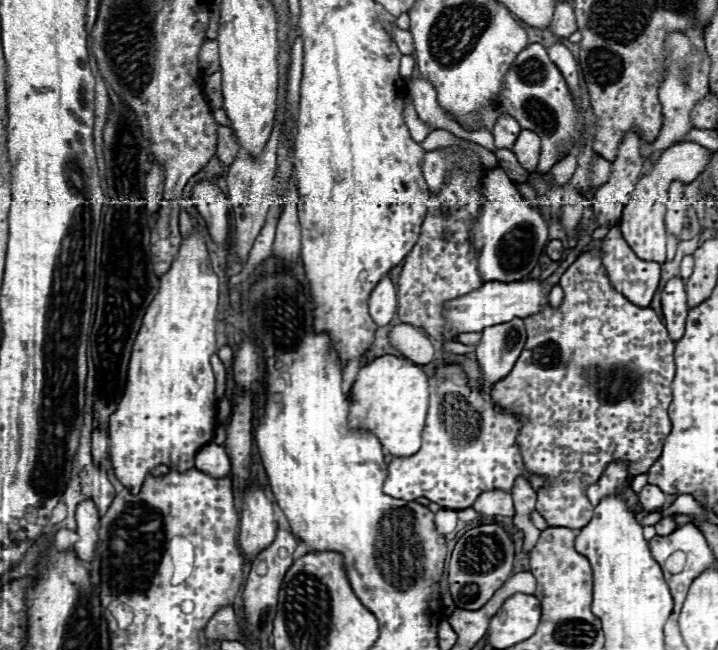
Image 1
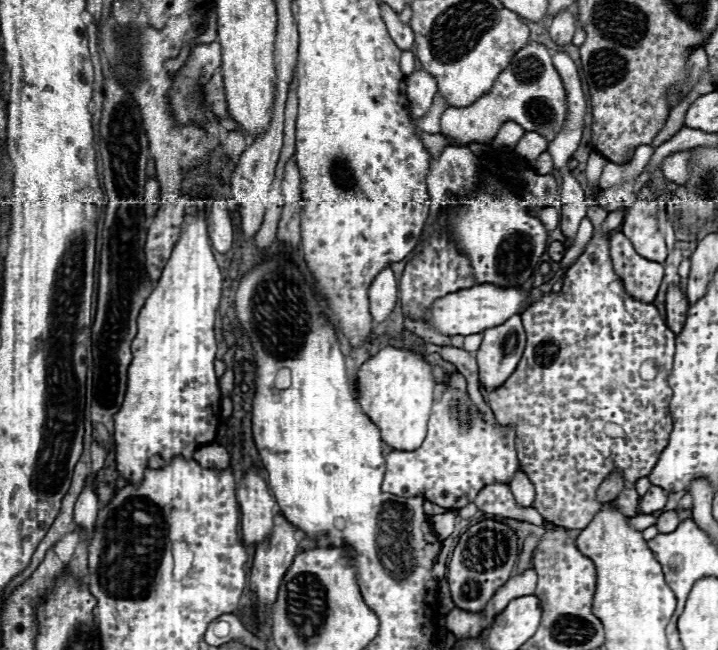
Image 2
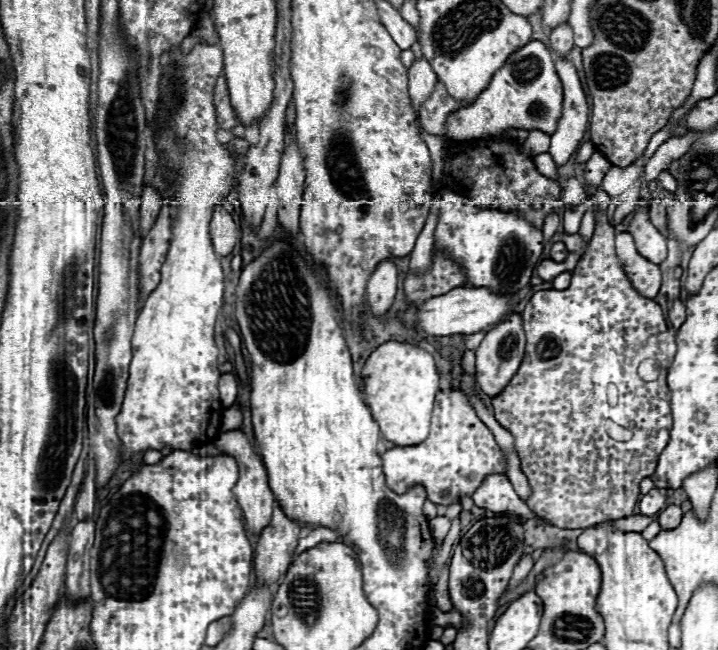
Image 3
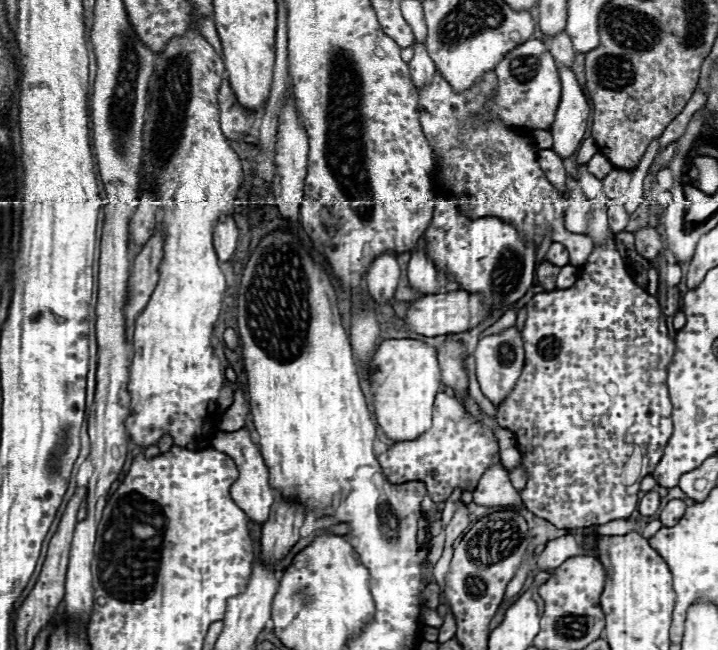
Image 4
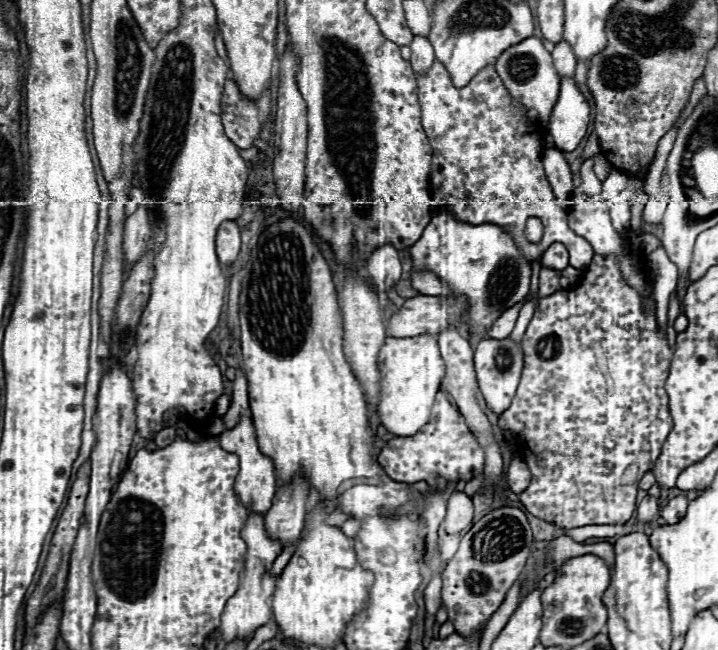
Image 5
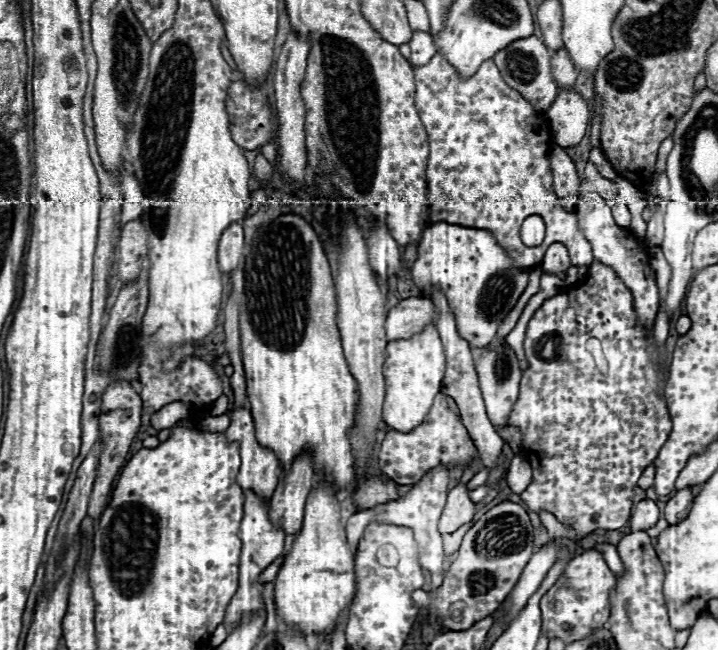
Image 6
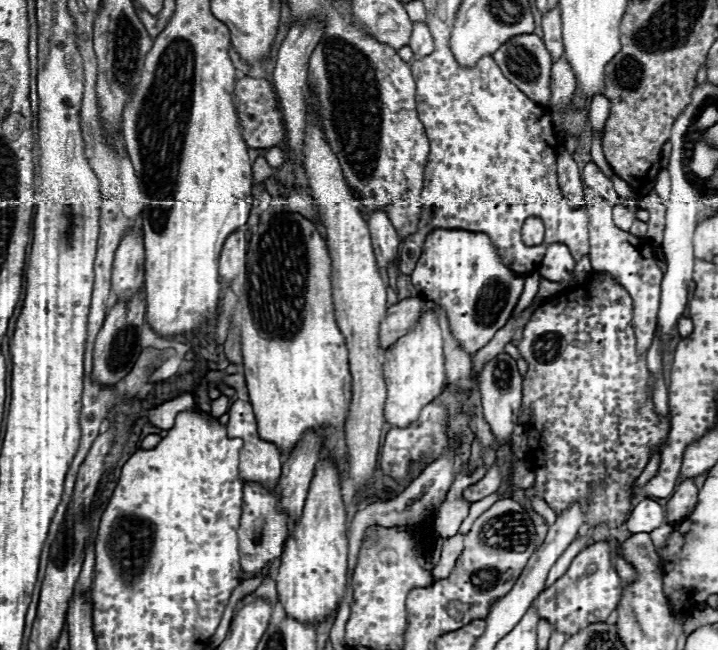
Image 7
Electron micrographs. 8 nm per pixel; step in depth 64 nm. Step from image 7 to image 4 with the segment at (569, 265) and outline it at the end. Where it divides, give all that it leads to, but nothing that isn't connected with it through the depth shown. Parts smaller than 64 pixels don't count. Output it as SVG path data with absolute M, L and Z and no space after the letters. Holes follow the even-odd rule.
M554 242L554 244L548 248L548 252L546 252L546 260L548 260L550 264L562 268L562 266L568 264L568 250L566 250L560 242Z

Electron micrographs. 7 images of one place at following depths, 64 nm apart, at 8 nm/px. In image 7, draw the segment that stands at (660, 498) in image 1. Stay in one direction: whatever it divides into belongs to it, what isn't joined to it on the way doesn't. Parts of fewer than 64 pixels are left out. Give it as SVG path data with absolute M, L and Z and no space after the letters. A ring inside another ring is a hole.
M646 498L640 504L636 504L636 508L630 512L626 526L632 534L636 534L636 532L652 532L664 522L666 522L666 510L658 502Z

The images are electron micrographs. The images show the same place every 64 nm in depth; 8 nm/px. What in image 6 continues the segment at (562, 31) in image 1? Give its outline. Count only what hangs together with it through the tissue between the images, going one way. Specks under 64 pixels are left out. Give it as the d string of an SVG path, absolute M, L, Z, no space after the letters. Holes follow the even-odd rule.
M558 50L552 58L552 76L554 76L554 82L558 84L558 90L566 90L566 88L572 88L574 82L576 82L576 68L574 64L570 62L570 56L566 54L566 50Z

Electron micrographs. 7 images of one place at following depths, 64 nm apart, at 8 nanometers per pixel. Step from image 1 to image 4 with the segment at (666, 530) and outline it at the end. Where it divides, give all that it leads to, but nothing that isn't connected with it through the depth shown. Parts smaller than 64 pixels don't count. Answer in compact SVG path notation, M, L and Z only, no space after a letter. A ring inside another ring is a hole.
M670 500L670 502L666 504L666 508L660 512L662 524L664 524L664 526L674 526L674 524L678 524L680 518L682 518L682 514L684 514L684 510L686 510L684 500Z

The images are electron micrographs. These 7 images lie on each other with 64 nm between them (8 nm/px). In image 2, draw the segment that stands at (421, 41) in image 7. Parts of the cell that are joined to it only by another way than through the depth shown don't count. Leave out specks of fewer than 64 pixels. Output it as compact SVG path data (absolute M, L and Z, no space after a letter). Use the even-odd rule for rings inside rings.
M416 68L406 78L406 84L408 84L408 100L412 106L412 114L416 118L422 118L422 114L426 114L426 110L430 108L434 94L438 92L436 80L424 68Z

